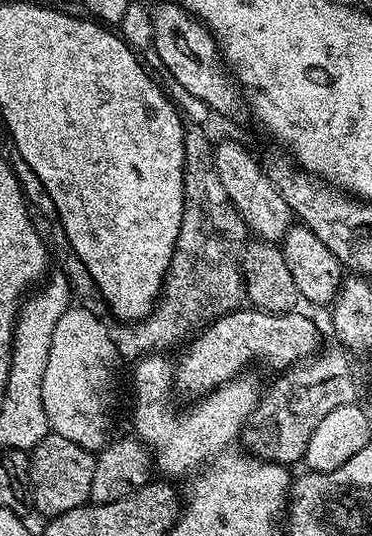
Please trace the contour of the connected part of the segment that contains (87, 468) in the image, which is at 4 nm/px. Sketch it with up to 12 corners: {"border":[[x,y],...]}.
{"border":[[50,432],[29,453],[45,519],[89,501],[96,456]]}

